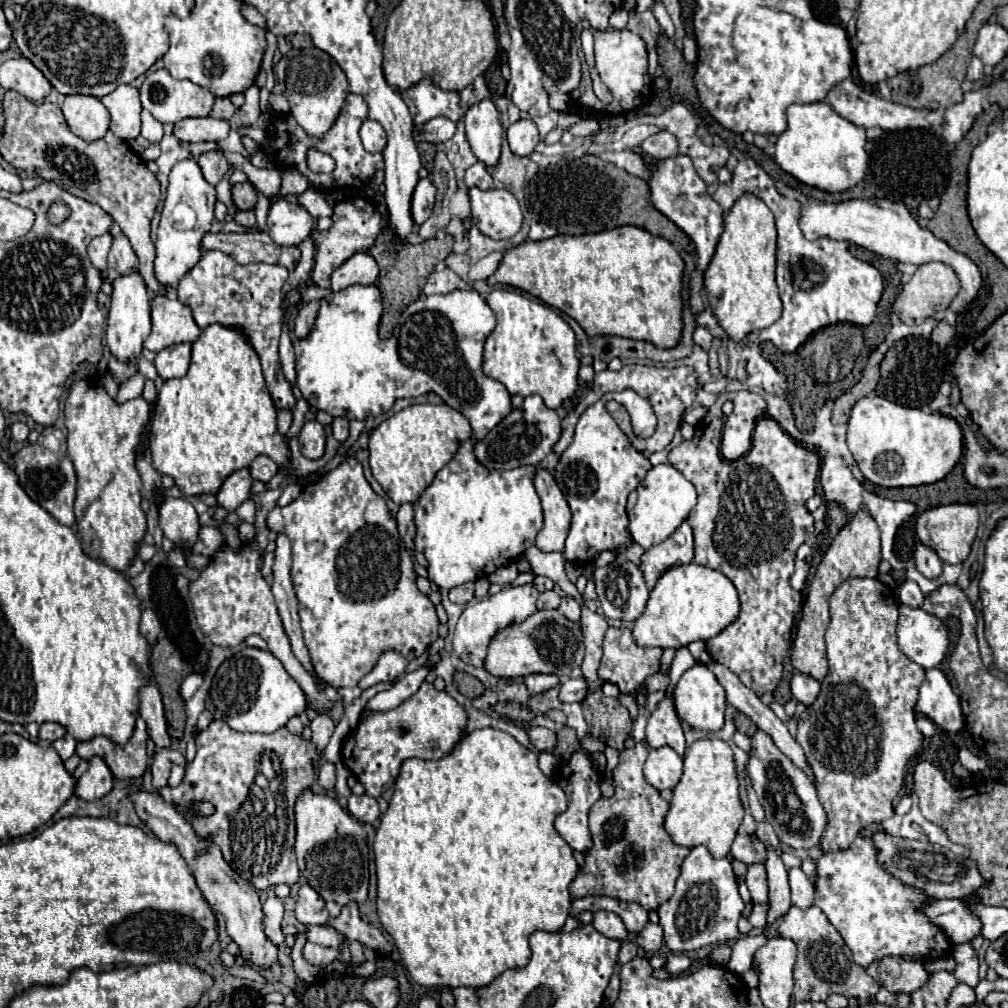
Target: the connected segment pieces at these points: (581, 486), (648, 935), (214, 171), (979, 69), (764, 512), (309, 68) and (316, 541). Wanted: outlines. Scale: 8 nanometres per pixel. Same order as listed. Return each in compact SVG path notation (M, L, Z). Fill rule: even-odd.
M604 401L590 405L576 423L572 445L560 455L554 479L566 491L572 511L572 525L566 539L564 559L576 565L588 565L604 549L620 551L632 537L628 535L626 499L644 475L652 469L648 457L638 453L616 421L604 409Z
M648 923L636 937L636 943L644 951L658 951L662 947L662 927L656 923Z
M214 151L200 155L200 157L198 157L198 165L200 165L200 169L202 169L204 179L206 179L210 185L216 185L216 183L224 177L224 173L228 171L228 167L230 167L228 161L226 161L226 157L224 157L222 153L214 153Z
M972 57L972 61L970 61L970 65L968 65L968 79L970 81L978 81L980 77L984 75L984 65L982 65L982 61L978 59L978 57Z
M710 407L706 419L698 423L694 439L670 451L670 463L698 491L698 503L688 515L688 523L694 531L694 563L724 573L738 589L742 605L738 619L730 623L720 635L708 639L706 649L714 661L726 665L738 677L748 675L748 687L758 697L762 697L766 691L774 691L782 679L784 661L790 651L794 617L802 605L802 595L790 587L788 579L794 571L796 549L802 543L814 547L818 539L814 517L804 503L815 495L816 475L820 465L818 455L798 445L790 435L786 435L786 431L778 427L774 419L758 419L750 453L734 463L724 461L720 455L722 429L722 409Z
M316 47L288 51L288 55L280 59L278 71L284 75L284 95L290 103L290 113L294 119L304 127L308 135L322 137L336 121L348 95L348 79L344 71L328 53Z
M354 457L306 485L292 505L274 507L266 517L266 527L276 533L286 533L292 541L290 575L298 597L304 641L318 677L330 687L356 687L386 649L396 649L410 661L420 657L438 639L436 609L432 601L416 589L412 555L398 535L386 501L372 491L362 473L362 465Z

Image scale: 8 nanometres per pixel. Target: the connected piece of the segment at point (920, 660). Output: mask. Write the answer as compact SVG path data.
M900 605L898 647L924 669L938 667L948 651L948 631L944 623L920 607Z

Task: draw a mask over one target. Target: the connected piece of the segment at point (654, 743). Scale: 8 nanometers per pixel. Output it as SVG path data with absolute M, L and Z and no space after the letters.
M664 697L658 705L658 709L650 715L648 727L646 727L646 741L650 747L672 747L678 755L684 755L686 751L686 741L682 733L680 719L674 711L672 699Z

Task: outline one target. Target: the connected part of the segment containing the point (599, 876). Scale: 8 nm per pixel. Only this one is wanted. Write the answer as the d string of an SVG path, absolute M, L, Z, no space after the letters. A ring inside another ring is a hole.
M640 741L632 751L620 753L620 763L614 769L614 795L600 799L590 809L590 831L594 847L586 855L584 871L570 885L572 899L588 895L604 895L620 901L634 901L646 911L656 909L674 893L680 865L690 853L688 847L676 845L664 829L664 817L670 809L642 773L648 757L646 743Z

